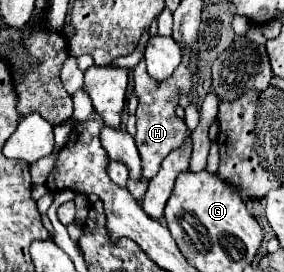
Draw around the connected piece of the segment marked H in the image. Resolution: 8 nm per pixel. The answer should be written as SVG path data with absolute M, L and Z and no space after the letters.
M183 52L183 64L177 68L177 72L173 74L173 78L169 78L167 82L155 82L149 78L147 74L146 63L144 59L139 62L133 69L134 92L139 96L139 108L137 108L137 134L135 134L135 144L139 148L141 154L141 162L143 162L143 176L149 180L153 178L159 168L163 158L179 148L187 136L187 126L181 118L175 116L175 108L177 102L183 94L189 92L191 88L191 72L187 70L187 54Z

